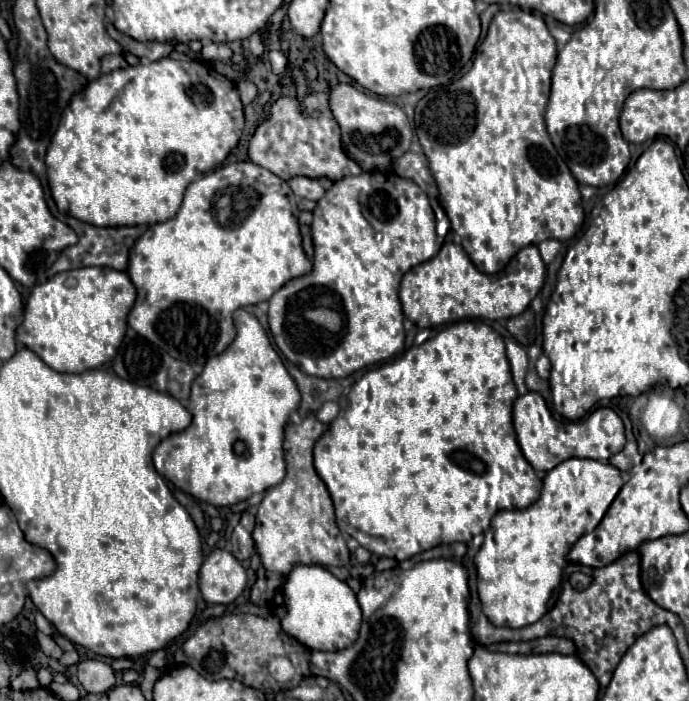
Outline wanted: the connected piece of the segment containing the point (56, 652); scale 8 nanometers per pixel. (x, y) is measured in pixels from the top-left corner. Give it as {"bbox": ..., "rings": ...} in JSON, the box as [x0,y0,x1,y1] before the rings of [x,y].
{"bbox":[37,631,63,659],"rings":[[[37,631],[37,641],[39,641],[39,647],[41,651],[47,655],[47,657],[53,657],[53,659],[59,659],[63,655],[63,651],[59,649],[59,645],[49,637],[49,635],[43,635],[41,631]]]}

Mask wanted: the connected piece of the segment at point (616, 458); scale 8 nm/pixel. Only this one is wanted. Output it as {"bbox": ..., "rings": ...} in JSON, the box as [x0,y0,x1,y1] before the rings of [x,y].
{"bbox":[609,451,633,471],"rings":[[[621,451],[621,453],[613,455],[613,457],[609,459],[609,463],[611,463],[611,465],[615,465],[617,469],[621,469],[621,471],[629,471],[629,469],[633,467],[633,457],[631,457],[631,455],[627,455],[625,451]]]}

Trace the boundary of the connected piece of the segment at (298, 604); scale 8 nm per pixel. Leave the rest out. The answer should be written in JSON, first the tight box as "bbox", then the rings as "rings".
{"bbox":[275,565,361,651],"rings":[[[297,565],[287,575],[285,585],[275,595],[275,613],[283,631],[299,639],[311,651],[341,651],[359,637],[361,607],[347,583],[319,565]]]}

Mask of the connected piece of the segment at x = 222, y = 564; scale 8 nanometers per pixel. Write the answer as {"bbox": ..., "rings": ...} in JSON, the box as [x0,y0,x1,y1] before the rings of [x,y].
{"bbox":[199,549,245,603],"rings":[[[213,549],[199,569],[199,589],[207,603],[231,603],[245,585],[243,565],[225,549]]]}

